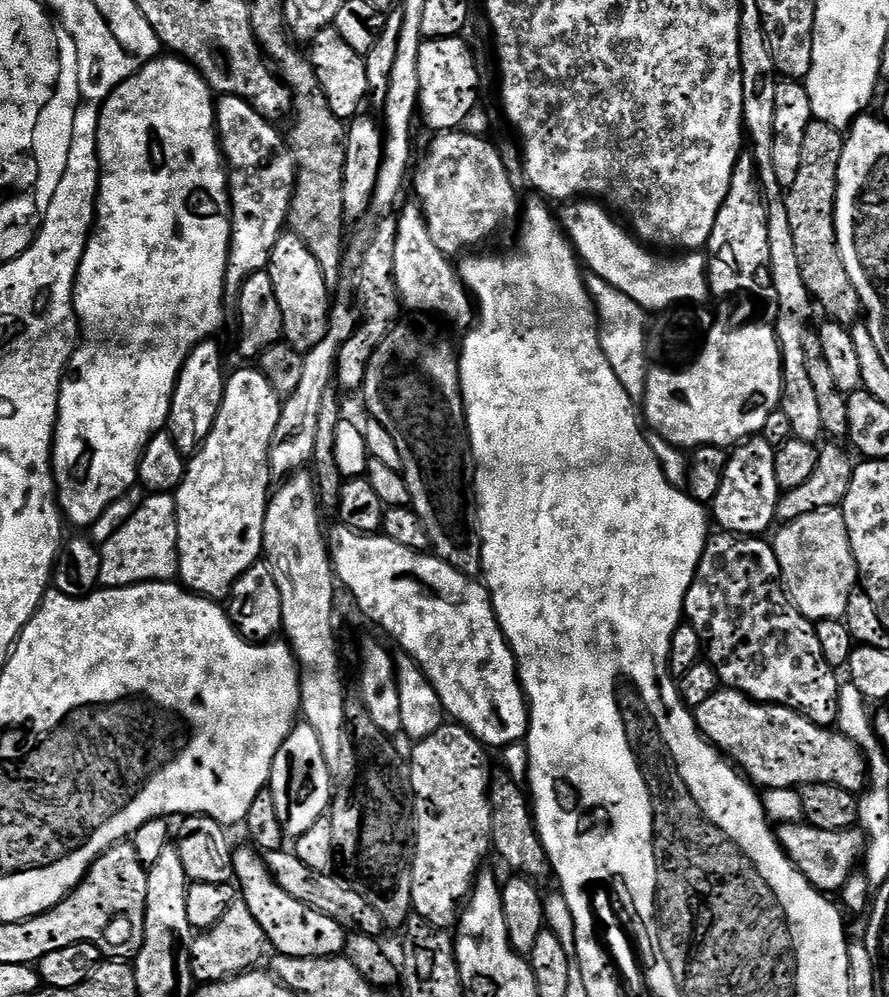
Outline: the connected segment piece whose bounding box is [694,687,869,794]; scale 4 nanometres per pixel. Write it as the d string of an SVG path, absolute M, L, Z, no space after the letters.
M721 687L694 709L694 715L700 733L757 789L833 784L860 794L869 781L867 759L858 745L831 727L810 722L793 708L759 704L746 694Z

